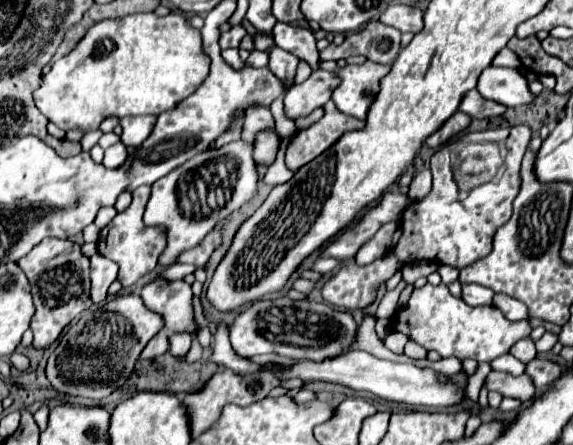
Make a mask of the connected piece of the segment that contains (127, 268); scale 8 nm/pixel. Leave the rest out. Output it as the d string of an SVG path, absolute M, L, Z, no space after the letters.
M150 186L138 188L138 192L134 192L132 196L134 196L132 204L124 212L120 212L112 218L112 222L108 224L108 234L106 234L106 228L104 228L102 234L100 234L100 240L98 240L98 252L102 256L114 260L120 266L118 280L122 282L124 288L134 286L142 276L152 272L158 264L160 254L166 250L166 232L164 232L164 228L146 226L142 222L142 214L144 214L144 208L146 208L146 202L148 202L148 196L150 196Z

